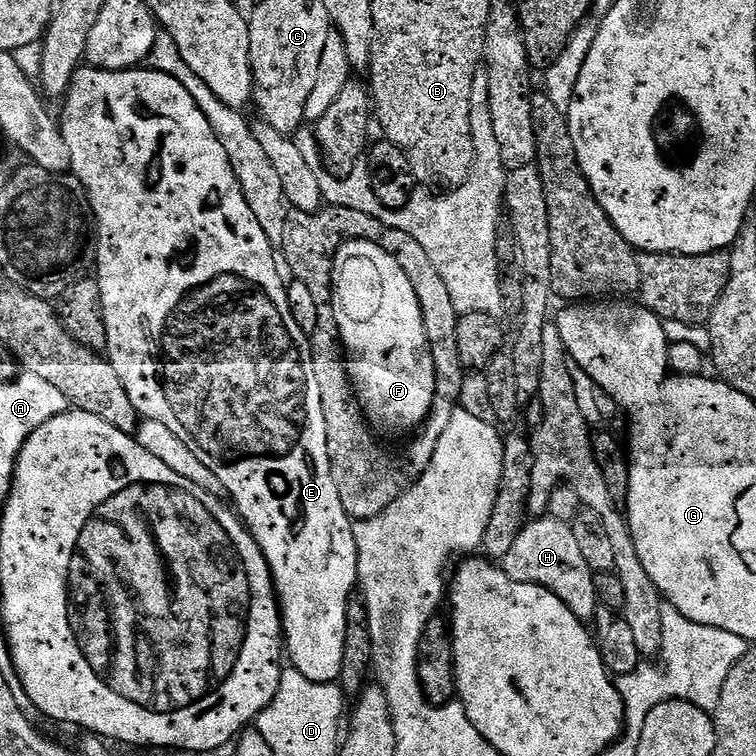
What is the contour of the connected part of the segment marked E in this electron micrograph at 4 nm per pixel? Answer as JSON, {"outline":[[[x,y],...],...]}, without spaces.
{"outline":[[[80,66],[76,73],[73,74],[73,80],[70,82],[67,95],[63,97],[62,104],[64,104],[64,113],[59,113],[58,123],[62,138],[66,138],[66,147],[70,150],[70,158],[72,159],[70,172],[71,175],[82,182],[82,186],[88,191],[88,197],[92,203],[92,214],[95,216],[98,225],[98,279],[100,281],[100,293],[104,302],[104,320],[108,323],[108,347],[106,352],[110,357],[114,370],[118,372],[121,382],[124,383],[125,390],[129,395],[130,402],[133,403],[135,411],[143,419],[162,422],[162,426],[170,426],[170,430],[174,430],[174,434],[178,434],[178,438],[182,438],[182,442],[186,442],[186,446],[190,446],[190,450],[194,450],[194,454],[198,454],[198,458],[202,458],[202,462],[206,462],[206,466],[210,466],[210,470],[214,470],[214,474],[218,474],[218,482],[222,482],[224,492],[227,495],[232,495],[233,501],[231,500],[231,503],[234,505],[235,511],[240,519],[248,525],[252,537],[258,542],[272,570],[272,579],[276,585],[276,594],[284,622],[286,656],[290,661],[291,667],[297,668],[302,675],[310,678],[310,682],[330,684],[339,681],[342,674],[342,660],[346,654],[348,606],[353,599],[352,588],[354,592],[358,584],[358,546],[356,545],[354,530],[352,529],[353,517],[348,517],[348,512],[344,509],[347,508],[346,501],[338,494],[338,486],[334,482],[334,474],[332,473],[332,463],[328,453],[328,435],[326,434],[326,414],[322,414],[322,386],[318,386],[316,356],[312,352],[313,341],[311,339],[308,340],[303,326],[296,321],[296,316],[292,313],[292,300],[288,297],[288,288],[284,285],[284,276],[280,273],[279,266],[276,265],[277,249],[274,247],[272,239],[266,234],[266,230],[262,230],[262,226],[258,222],[258,218],[242,190],[240,179],[236,177],[236,169],[232,167],[223,142],[220,141],[216,131],[212,129],[212,124],[200,108],[199,102],[193,98],[190,90],[186,90],[186,86],[182,86],[182,82],[178,82],[178,78],[174,78],[165,72],[155,71],[148,66],[127,68],[124,71]]]}

